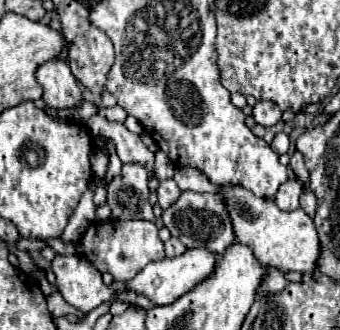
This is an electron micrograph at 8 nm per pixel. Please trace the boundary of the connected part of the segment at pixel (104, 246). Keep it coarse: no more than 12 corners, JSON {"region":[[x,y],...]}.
{"region":[[94,222],[76,250],[118,282],[164,258],[156,224]]}

